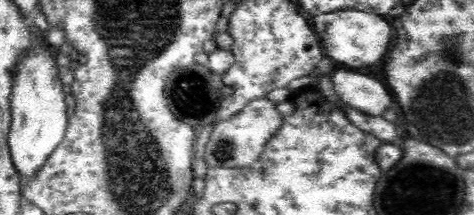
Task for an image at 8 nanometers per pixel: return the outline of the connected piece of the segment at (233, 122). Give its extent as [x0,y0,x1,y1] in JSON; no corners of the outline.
[203,96,283,168]

